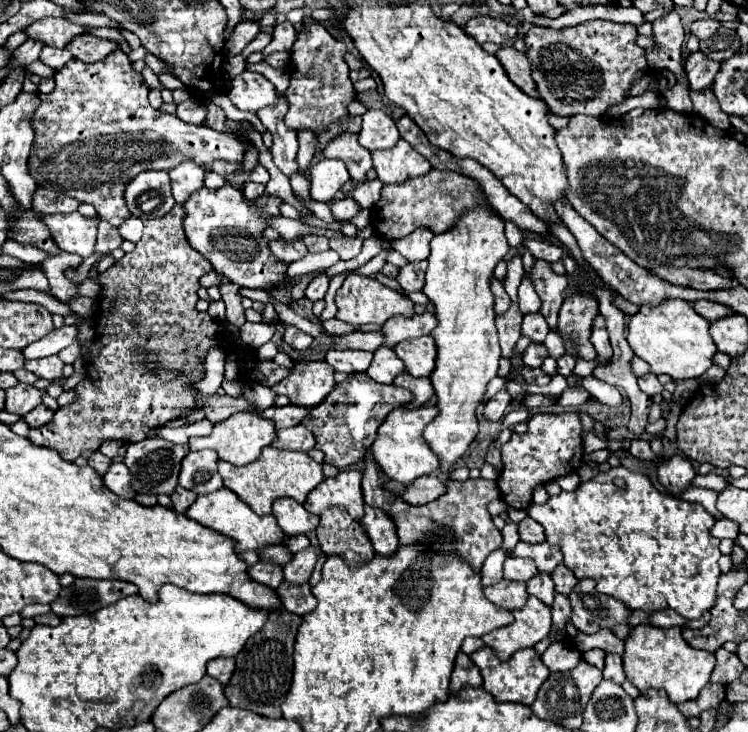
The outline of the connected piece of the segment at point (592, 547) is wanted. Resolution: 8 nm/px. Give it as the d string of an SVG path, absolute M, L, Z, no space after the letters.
M612 467L608 471L600 471L596 477L588 479L588 481L582 481L574 491L562 491L558 497L550 497L544 505L530 505L528 509L528 515L538 521L544 531L546 531L546 541L552 545L552 539L554 539L554 533L558 535L558 545L564 553L564 565L574 573L576 579L584 579L584 577L590 577L594 579L598 585L596 589L604 595L610 595L618 601L622 601L628 609L642 609L646 613L654 613L654 611L662 611L662 609L674 609L676 613L680 613L682 617L686 619L700 619L704 611L708 611L712 605L714 605L714 599L716 599L716 585L718 585L718 577L720 577L720 567L718 567L718 559L720 559L720 549L718 549L718 539L712 537L710 529L714 527L714 517L700 505L700 503L688 503L688 501L682 501L682 499L676 499L672 495L666 495L666 493L660 493L646 475L642 473L634 473L634 471L628 471L626 467Z

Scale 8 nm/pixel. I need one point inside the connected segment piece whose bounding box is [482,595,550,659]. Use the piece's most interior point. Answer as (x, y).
(532, 624)

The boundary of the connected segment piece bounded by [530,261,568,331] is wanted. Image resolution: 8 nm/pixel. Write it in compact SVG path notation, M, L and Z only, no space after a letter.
M536 261L530 277L532 277L532 283L534 283L538 297L542 299L542 311L540 313L548 321L550 329L558 331L556 317L558 317L558 311L564 303L564 291L568 287L568 277L554 273L550 269L548 261Z

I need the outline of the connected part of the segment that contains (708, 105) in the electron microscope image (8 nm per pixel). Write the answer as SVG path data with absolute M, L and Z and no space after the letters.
M708 89L704 93L690 91L690 97L694 101L694 113L704 117L712 127L718 127L718 129L724 129L724 131L728 131L732 127L730 121L728 121L728 115L722 113L722 109L718 105L718 99L714 97L712 89Z

